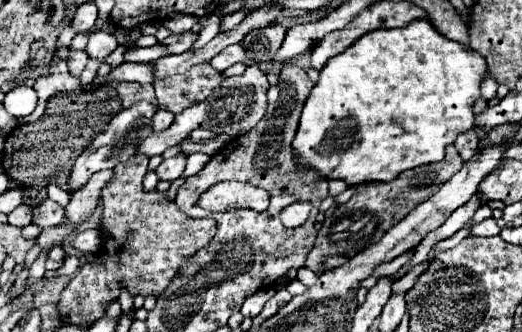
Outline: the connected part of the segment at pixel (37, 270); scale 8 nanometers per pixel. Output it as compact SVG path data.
M41 253L39 255L39 259L29 267L29 271L27 271L27 279L25 279L26 287L29 285L33 285L33 283L37 283L39 279L43 279L43 273L45 273L45 259L47 259L47 255L45 253Z

